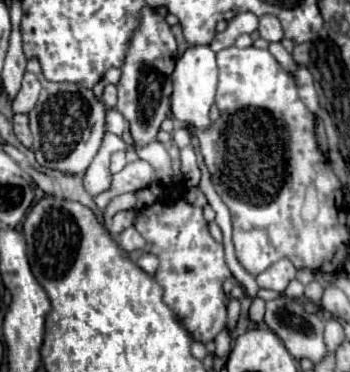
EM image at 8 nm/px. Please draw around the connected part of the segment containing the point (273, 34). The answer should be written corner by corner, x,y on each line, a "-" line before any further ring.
260,16
260,26
258,26
258,32
264,40
268,42
280,42
284,38
282,34
282,26
280,26
280,20
276,16

